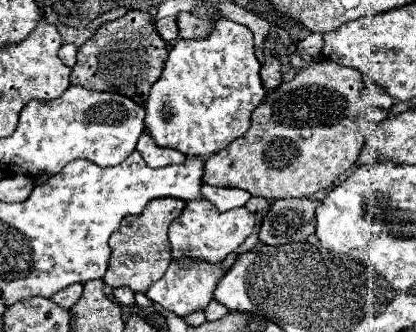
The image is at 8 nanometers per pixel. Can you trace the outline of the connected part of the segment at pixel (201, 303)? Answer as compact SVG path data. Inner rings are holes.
M185 258L183 262L171 260L165 276L161 280L153 282L151 288L147 290L147 298L161 304L169 312L175 312L177 316L187 316L191 312L207 308L207 304L213 300L213 292L215 292L219 280L225 274L227 272L223 270L223 262L211 264L211 262L203 262L203 260L193 260L193 258Z

